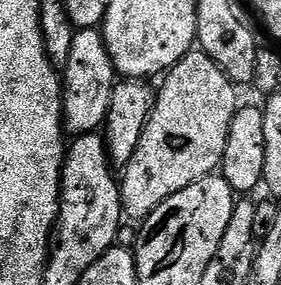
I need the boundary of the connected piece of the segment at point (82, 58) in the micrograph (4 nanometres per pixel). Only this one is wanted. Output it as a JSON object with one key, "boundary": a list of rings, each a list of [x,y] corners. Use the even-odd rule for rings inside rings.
{"boundary":[[[78,29],[74,35],[74,47],[70,47],[70,59],[66,59],[62,66],[62,124],[69,134],[81,137],[95,133],[103,126],[117,80],[118,74],[110,59],[103,32],[100,29]]]}

